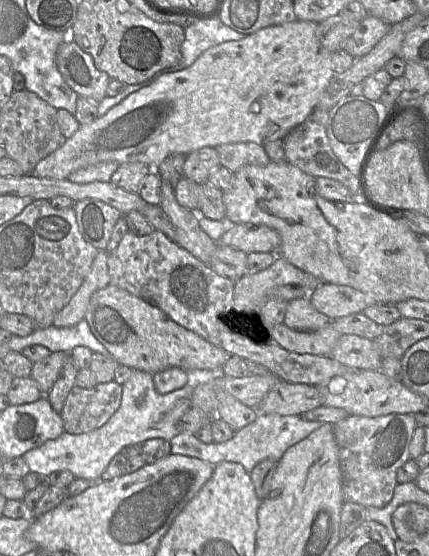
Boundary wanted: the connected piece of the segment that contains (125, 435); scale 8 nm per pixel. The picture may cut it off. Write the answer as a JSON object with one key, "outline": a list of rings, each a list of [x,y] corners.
{"outline":[[[133,370],[130,378],[122,385],[122,399],[118,410],[100,428],[78,435],[63,432],[57,439],[48,440],[40,447],[31,449],[22,455],[29,466],[30,471],[48,476],[53,472],[67,470],[75,478],[99,481],[102,473],[108,467],[113,457],[131,444],[143,443],[152,438],[162,438],[170,441],[179,434],[177,422],[181,416],[191,407],[192,387],[185,385],[181,389],[168,394],[159,394],[153,384],[153,375],[148,372]]]}

